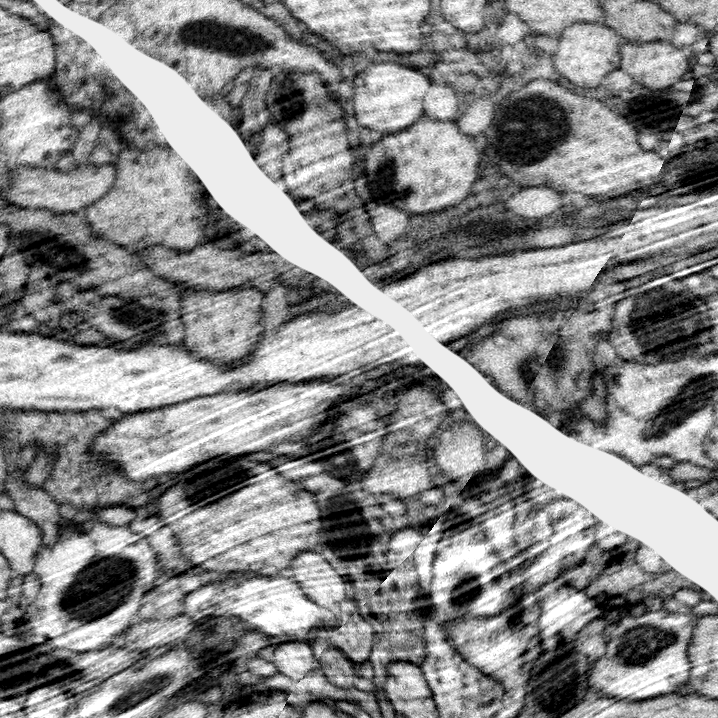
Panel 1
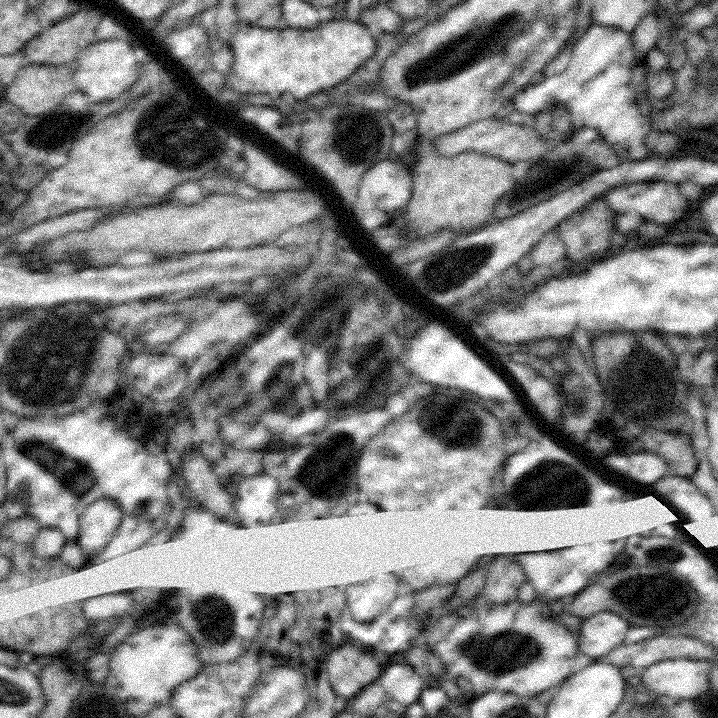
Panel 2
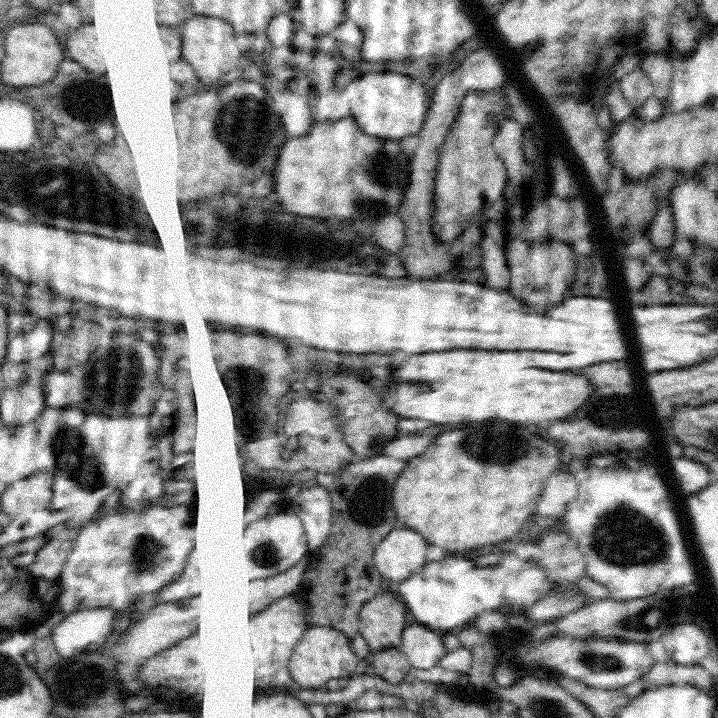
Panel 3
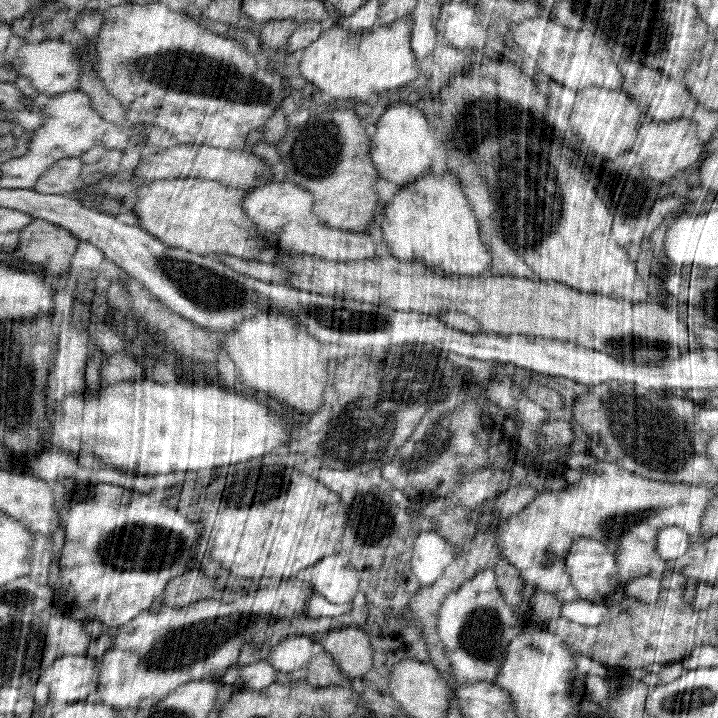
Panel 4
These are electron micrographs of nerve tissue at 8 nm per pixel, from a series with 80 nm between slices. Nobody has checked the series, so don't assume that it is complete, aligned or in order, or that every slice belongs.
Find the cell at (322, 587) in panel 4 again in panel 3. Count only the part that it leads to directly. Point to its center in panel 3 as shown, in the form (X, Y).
(401, 554)

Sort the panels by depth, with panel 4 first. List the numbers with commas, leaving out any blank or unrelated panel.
4, 2, 1, 3

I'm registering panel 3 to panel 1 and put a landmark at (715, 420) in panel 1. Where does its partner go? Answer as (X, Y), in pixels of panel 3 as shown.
(46, 486)

